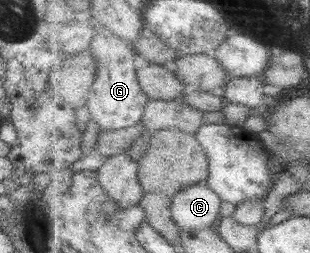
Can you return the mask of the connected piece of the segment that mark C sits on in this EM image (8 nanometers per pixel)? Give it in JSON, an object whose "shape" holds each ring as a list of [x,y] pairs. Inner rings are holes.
{"shape":[[[209,183],[189,186],[174,197],[172,206],[174,219],[187,229],[203,229],[215,226],[221,218],[223,197]]]}

